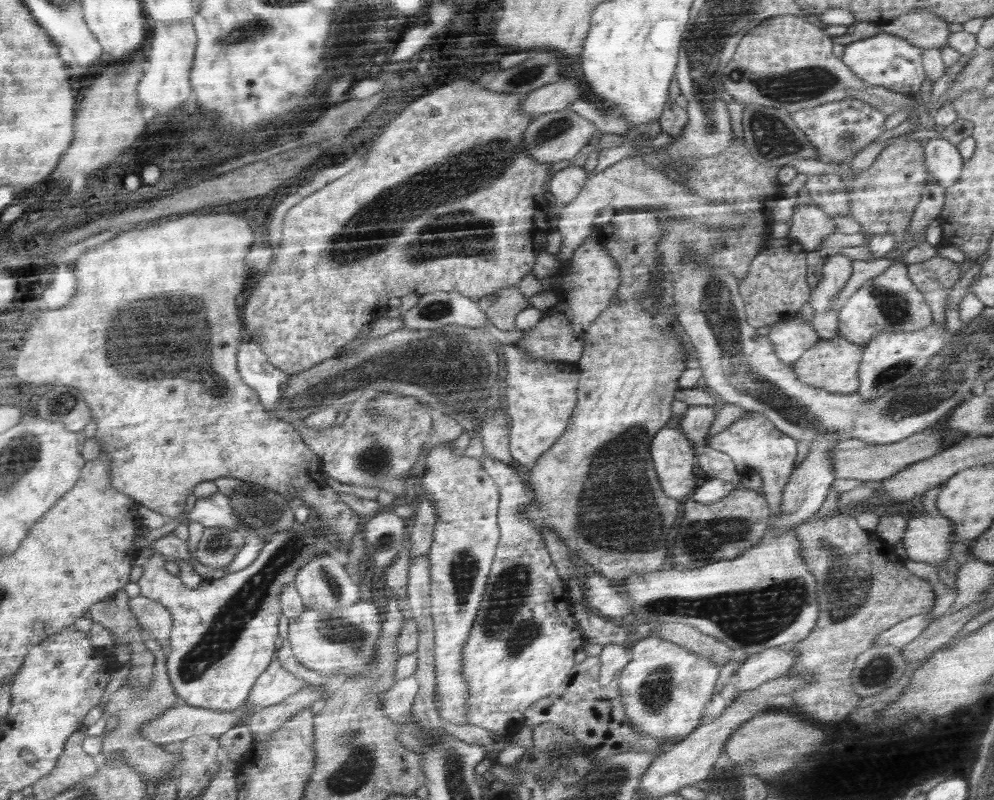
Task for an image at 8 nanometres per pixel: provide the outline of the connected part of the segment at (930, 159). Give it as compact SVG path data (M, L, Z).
M934 138L925 149L927 173L934 176L936 184L947 188L960 179L965 161L956 145L944 138Z

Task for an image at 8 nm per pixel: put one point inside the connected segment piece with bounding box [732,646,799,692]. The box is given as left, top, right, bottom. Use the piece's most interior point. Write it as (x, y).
(771, 664)

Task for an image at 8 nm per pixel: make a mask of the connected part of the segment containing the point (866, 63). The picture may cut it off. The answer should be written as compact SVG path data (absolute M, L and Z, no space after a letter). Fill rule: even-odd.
M880 33L846 45L841 60L866 84L884 86L892 92L917 96L925 79L922 52L923 48L908 43L904 37Z

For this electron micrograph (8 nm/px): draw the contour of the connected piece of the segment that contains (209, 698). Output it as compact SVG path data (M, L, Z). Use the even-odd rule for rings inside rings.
M298 522L270 537L261 549L259 556L241 571L228 573L218 580L204 582L198 589L190 589L184 584L181 575L168 572L168 558L156 552L152 559L144 563L144 576L139 580L141 594L165 604L175 620L171 638L172 654L169 656L169 676L181 697L182 703L212 708L220 711L236 711L248 697L250 688L254 687L260 674L272 660L274 638L278 636L278 618L283 616L282 594L284 588L293 582L300 568L320 554L333 554L338 541L330 531L314 529L298 532Z

